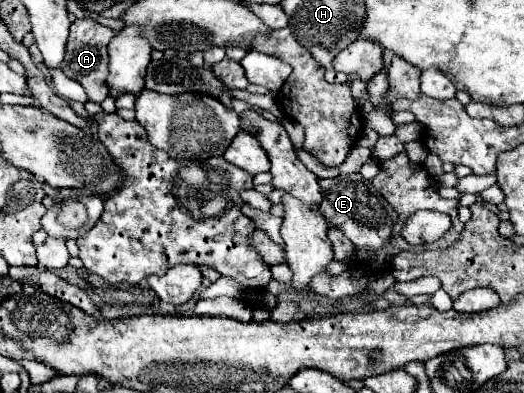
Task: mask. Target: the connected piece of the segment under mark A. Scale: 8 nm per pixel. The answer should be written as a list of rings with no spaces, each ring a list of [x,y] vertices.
[[[77,19],[71,23],[71,31],[69,31],[69,39],[67,39],[67,49],[65,49],[65,59],[63,59],[63,73],[69,79],[75,79],[83,85],[89,101],[93,103],[101,103],[107,95],[109,89],[105,85],[107,79],[107,69],[109,69],[109,55],[107,55],[107,45],[109,41],[115,37],[115,31],[111,31],[109,27],[97,23],[95,19]]]

